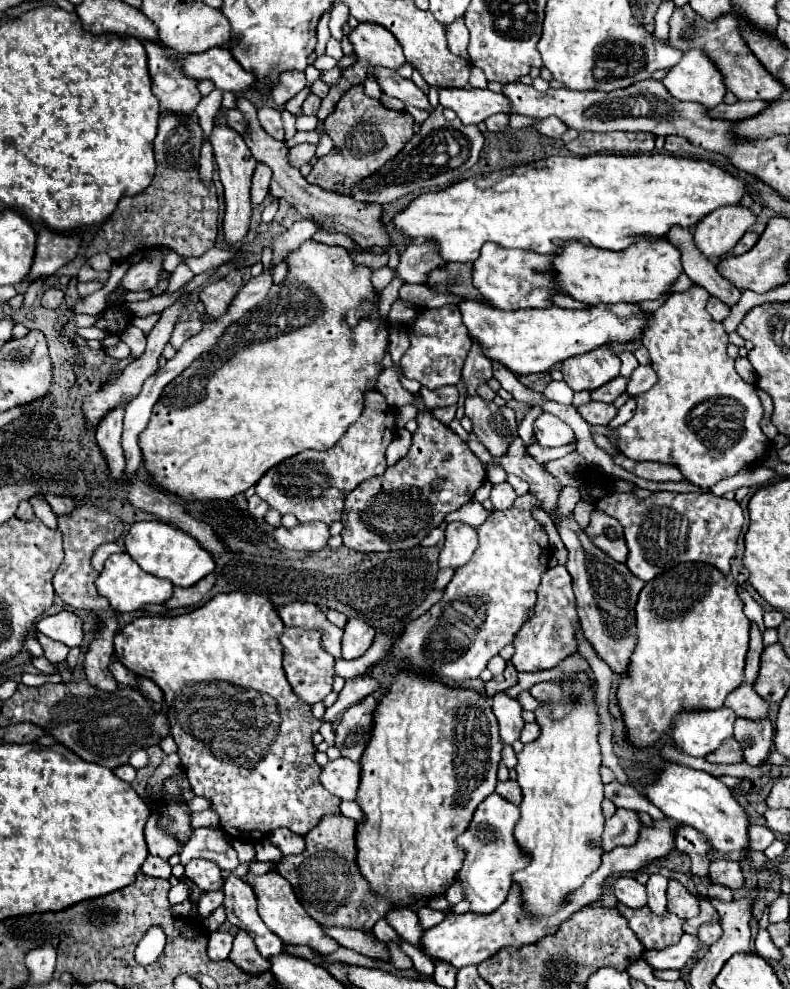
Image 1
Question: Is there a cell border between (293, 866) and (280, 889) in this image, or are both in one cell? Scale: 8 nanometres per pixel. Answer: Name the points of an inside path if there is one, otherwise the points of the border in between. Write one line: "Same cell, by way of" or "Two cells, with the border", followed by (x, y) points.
Two cells, with the border (278, 872), (281, 877), (289, 881), (305, 911), (323, 926)

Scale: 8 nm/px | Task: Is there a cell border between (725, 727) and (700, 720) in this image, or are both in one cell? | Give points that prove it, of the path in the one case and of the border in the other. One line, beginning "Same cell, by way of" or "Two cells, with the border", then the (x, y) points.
Same cell, by way of (713, 720)

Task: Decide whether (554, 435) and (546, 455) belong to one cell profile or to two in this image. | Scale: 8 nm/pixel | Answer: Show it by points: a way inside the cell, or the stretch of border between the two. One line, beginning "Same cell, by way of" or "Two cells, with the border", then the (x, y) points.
Two cells, with the border (537, 442), (539, 445), (541, 445), (541, 447), (555, 448), (575, 441)

